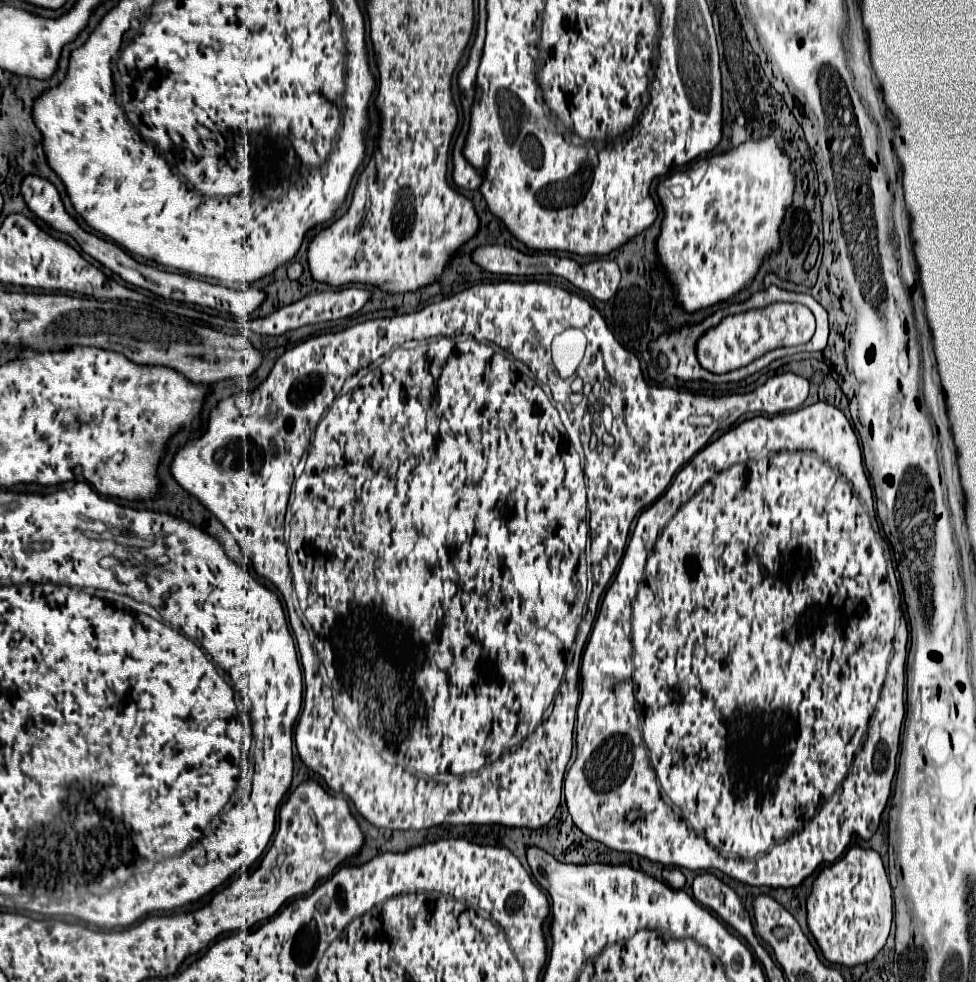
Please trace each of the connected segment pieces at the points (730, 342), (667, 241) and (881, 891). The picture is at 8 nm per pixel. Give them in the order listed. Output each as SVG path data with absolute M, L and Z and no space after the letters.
M773 302L759 310L749 310L741 314L725 316L719 326L709 328L697 340L697 360L701 368L709 370L711 374L727 374L739 368L745 368L753 360L765 356L769 350L781 346L799 346L811 340L815 332L815 318L809 314L807 306L791 304L791 302Z
M773 136L759 142L745 142L727 154L699 159L687 167L689 169L666 177L659 184L665 218L657 238L657 252L661 264L669 270L669 278L673 278L671 282L677 288L679 302L687 312L695 312L721 300L729 300L735 292L749 286L761 260L771 250L779 250L779 224L785 208L791 204L795 184L793 174L789 172L789 158L777 148Z
M853 844L843 858L833 864L821 868L817 878L811 884L811 892L807 896L807 926L813 934L823 958L831 964L843 966L859 966L871 962L885 946L889 930L891 930L891 886L883 866L881 856L873 848L861 848Z

